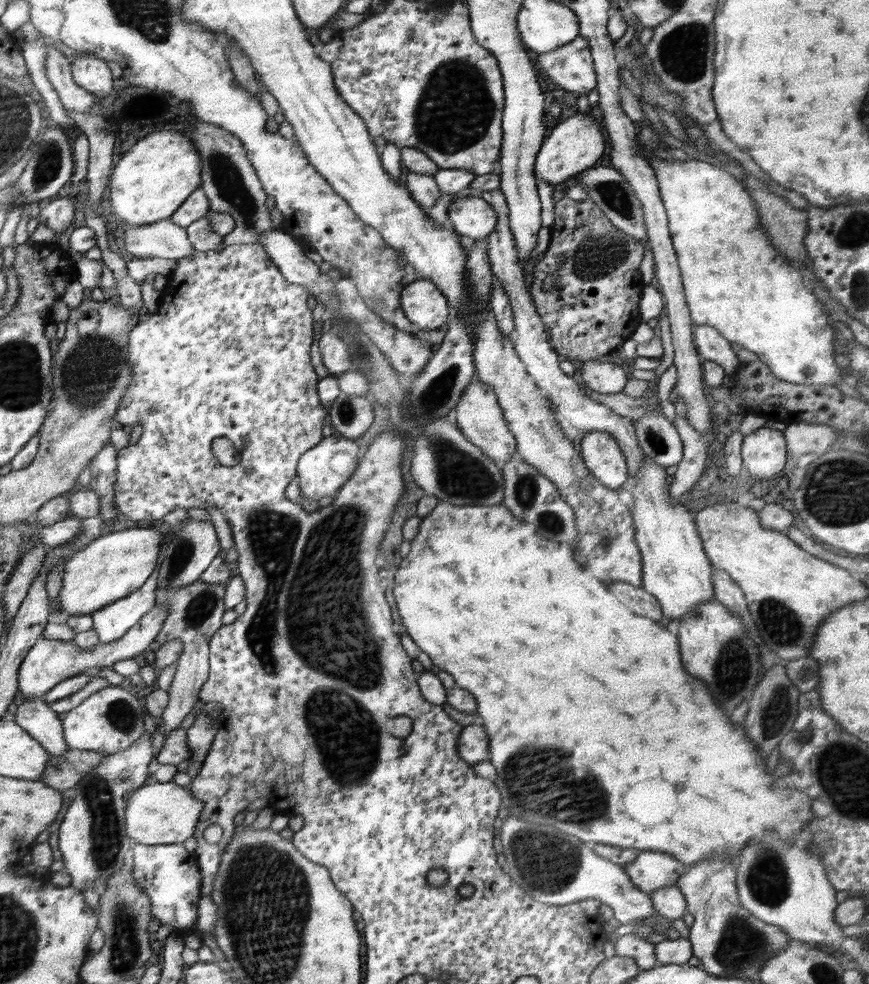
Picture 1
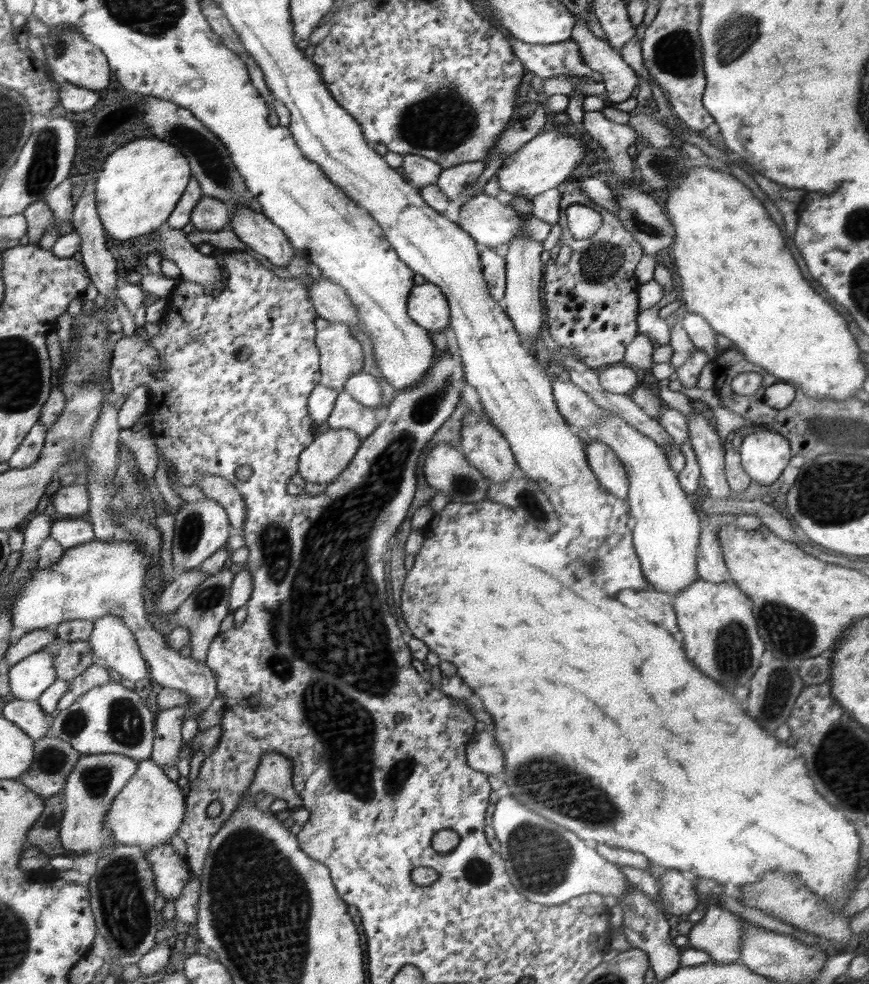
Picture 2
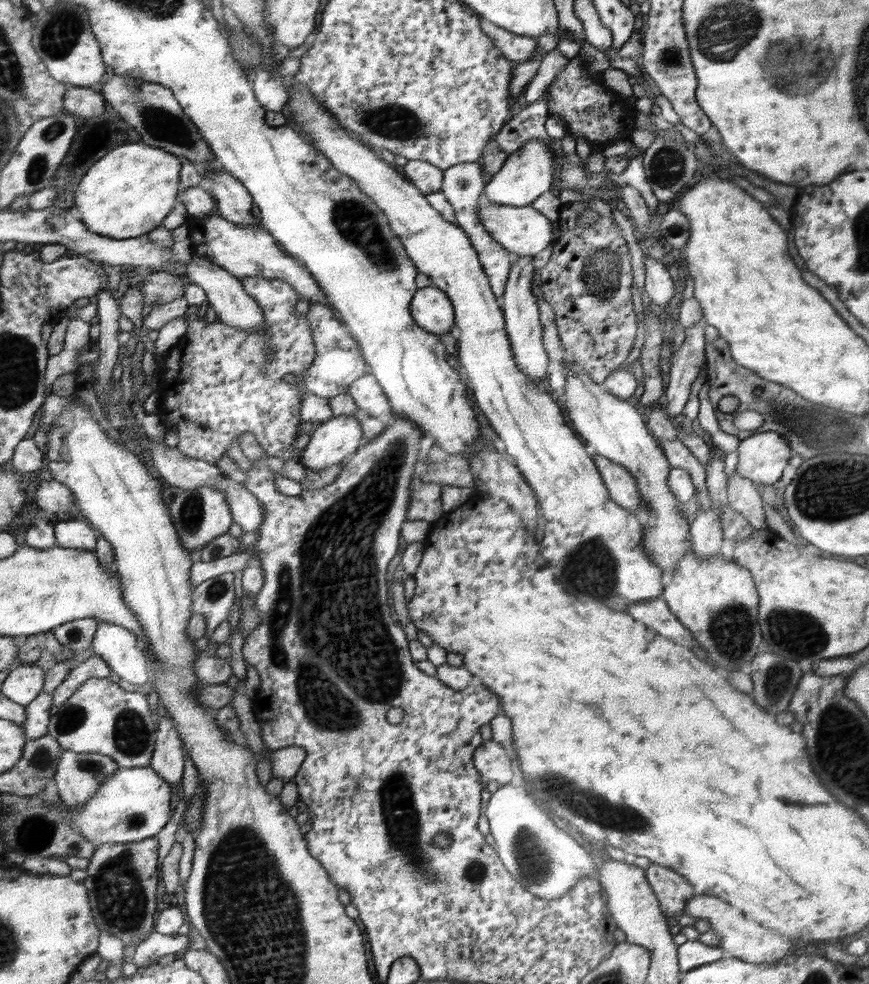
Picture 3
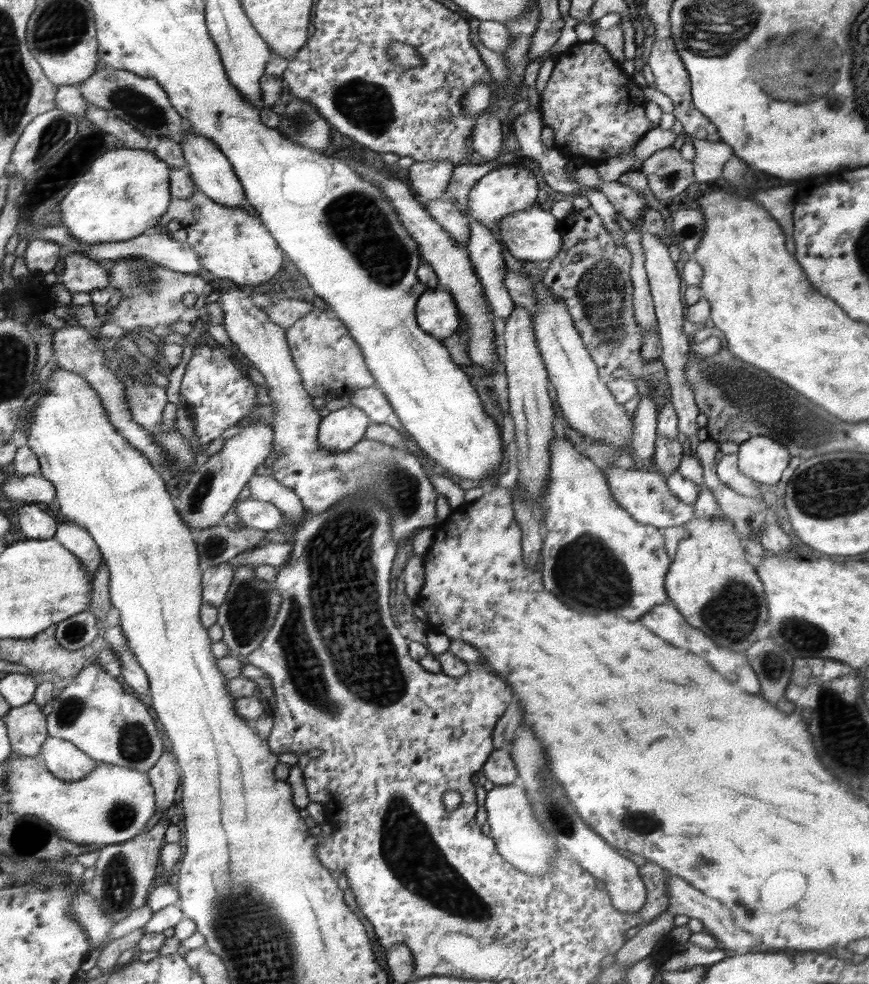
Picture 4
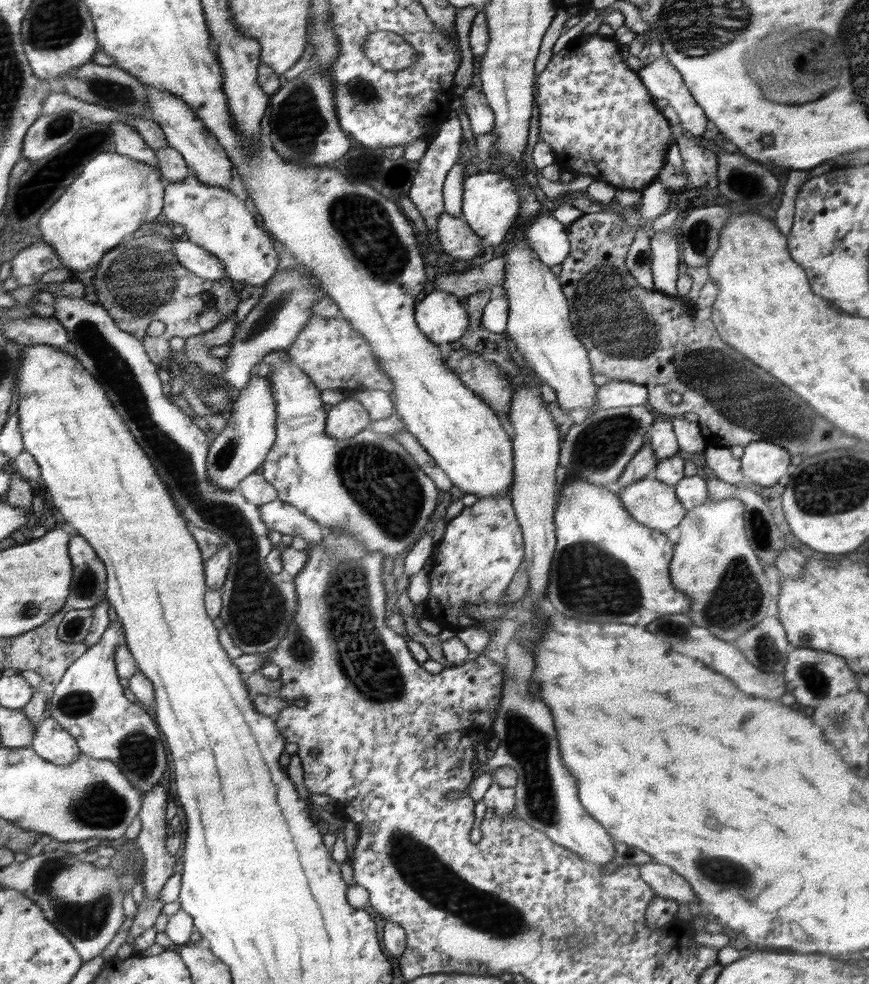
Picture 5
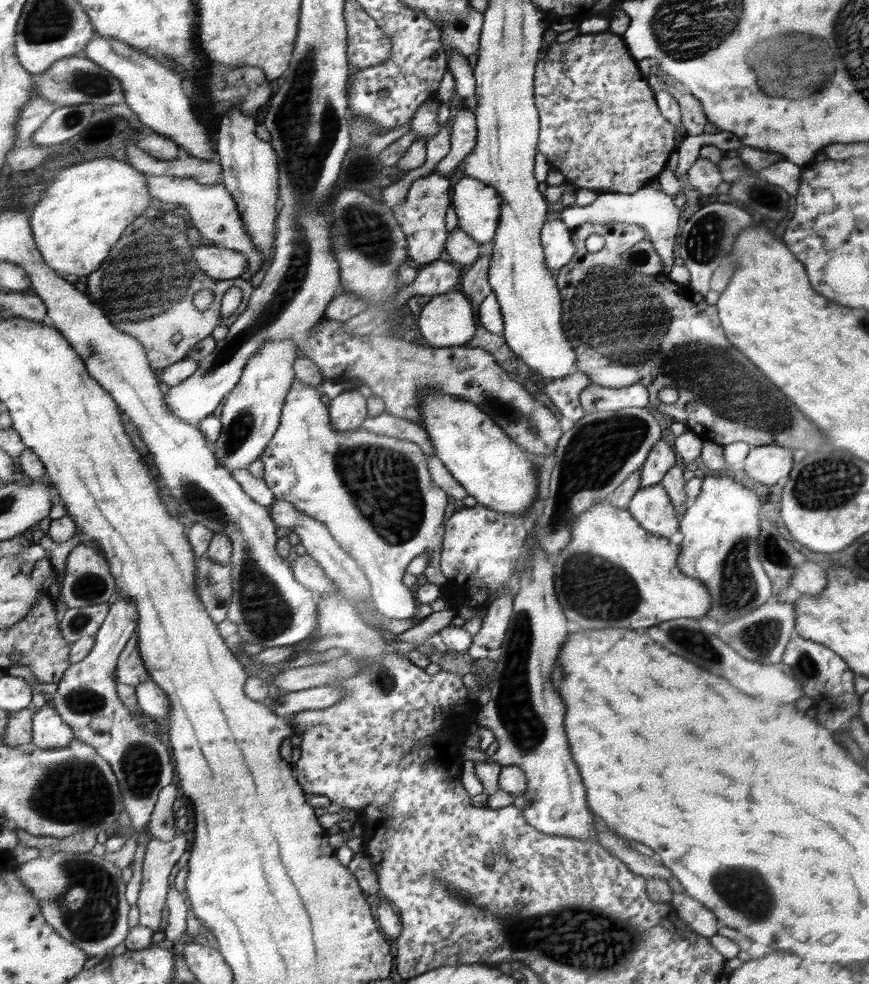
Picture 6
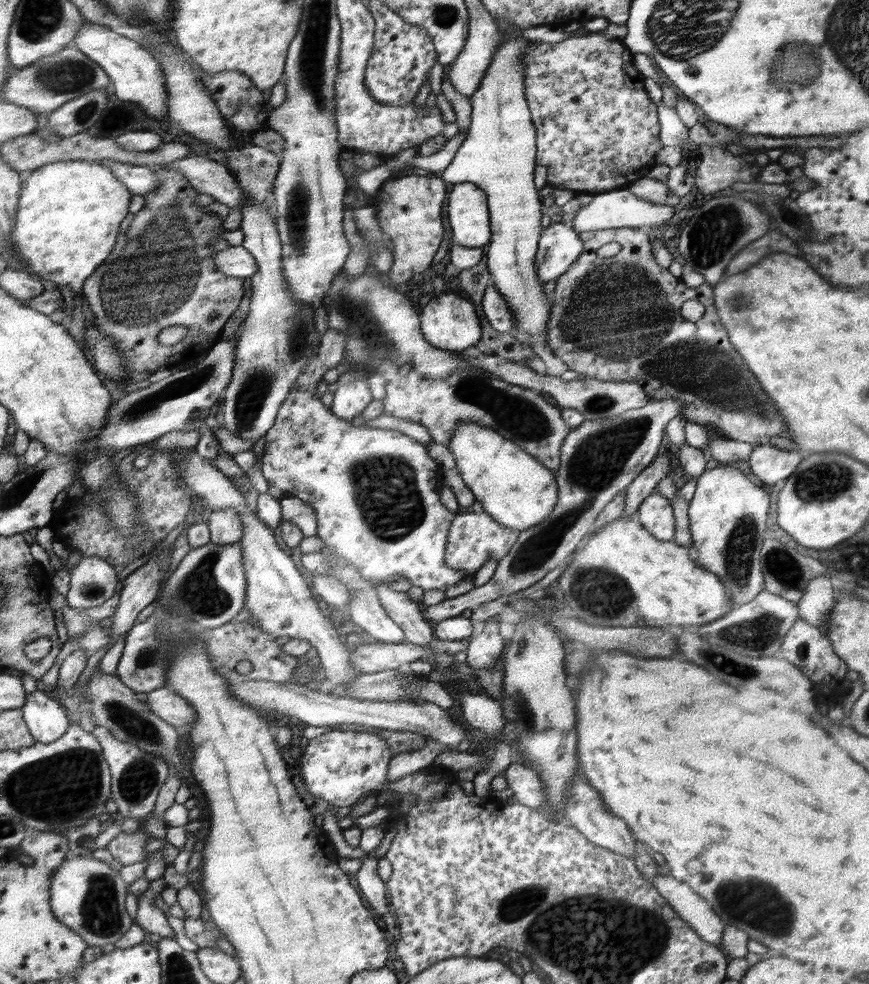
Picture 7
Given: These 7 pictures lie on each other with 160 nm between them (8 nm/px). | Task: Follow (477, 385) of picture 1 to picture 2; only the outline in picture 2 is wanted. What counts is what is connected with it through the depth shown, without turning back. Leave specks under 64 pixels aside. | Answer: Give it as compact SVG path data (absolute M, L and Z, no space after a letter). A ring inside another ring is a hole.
M484 408L480 413L469 411L465 414L462 421L459 448L462 450L465 458L471 462L471 465L474 465L485 477L488 477L492 484L518 475L517 462L514 454L512 454L509 442L490 420Z

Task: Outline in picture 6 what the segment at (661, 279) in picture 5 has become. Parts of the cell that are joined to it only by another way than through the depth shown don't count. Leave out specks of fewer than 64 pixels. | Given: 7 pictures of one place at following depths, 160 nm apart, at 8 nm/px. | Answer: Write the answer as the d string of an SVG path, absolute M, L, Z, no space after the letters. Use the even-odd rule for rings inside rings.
M639 188L632 194L622 194L620 192L608 191L599 192L598 197L587 206L579 206L576 204L565 207L561 214L563 224L573 230L586 224L610 224L609 222L619 222L626 224L636 224L648 231L650 235L649 244L655 248L656 256L661 258L663 267L659 274L668 275L674 264L674 240L678 235L678 227L680 224L680 208L674 205L674 196L668 195L657 188Z

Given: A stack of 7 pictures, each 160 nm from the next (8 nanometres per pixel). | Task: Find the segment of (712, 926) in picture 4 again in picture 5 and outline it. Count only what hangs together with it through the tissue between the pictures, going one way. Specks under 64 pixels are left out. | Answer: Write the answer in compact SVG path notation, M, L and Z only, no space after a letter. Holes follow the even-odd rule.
M652 860L639 865L641 876L653 889L655 896L677 900L679 904L694 904L700 906L699 900L694 896L691 884L674 869L665 864Z

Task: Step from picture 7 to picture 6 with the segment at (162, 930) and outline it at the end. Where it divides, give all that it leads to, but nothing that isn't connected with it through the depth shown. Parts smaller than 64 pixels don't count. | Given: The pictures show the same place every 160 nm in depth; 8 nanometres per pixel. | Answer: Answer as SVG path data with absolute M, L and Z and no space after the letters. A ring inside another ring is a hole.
M146 828L149 834L149 841L146 846L146 854L144 854L143 862L141 863L141 887L137 906L139 908L139 925L146 928L151 928L157 931L162 922L162 910L166 904L166 894L168 894L170 874L173 874L173 868L176 861L186 852L186 837L183 832L179 832L170 842L158 840Z

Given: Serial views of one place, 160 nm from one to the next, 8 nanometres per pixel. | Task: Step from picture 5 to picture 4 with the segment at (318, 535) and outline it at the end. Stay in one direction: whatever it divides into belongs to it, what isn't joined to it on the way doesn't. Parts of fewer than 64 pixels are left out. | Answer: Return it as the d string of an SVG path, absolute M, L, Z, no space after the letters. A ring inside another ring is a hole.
M248 497L236 505L237 516L245 526L264 531L280 528L284 525L284 515L281 510L269 502L262 502Z

